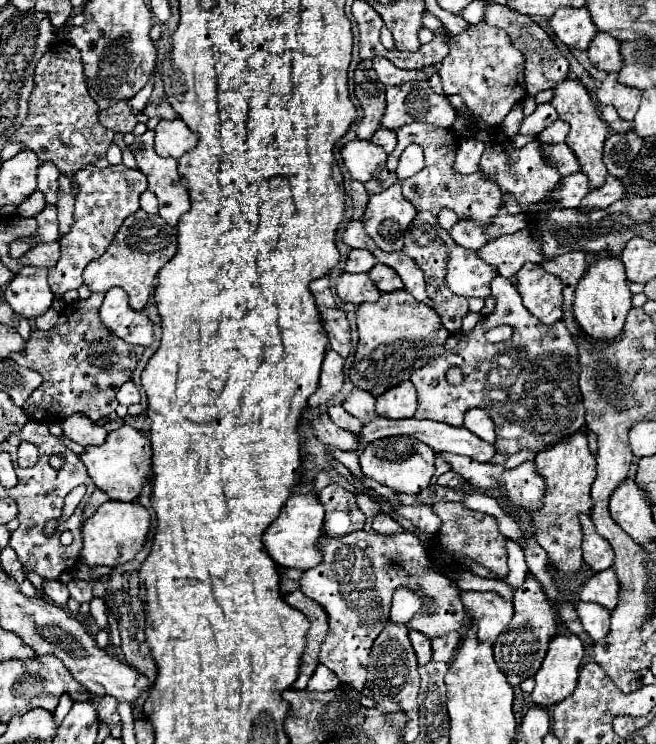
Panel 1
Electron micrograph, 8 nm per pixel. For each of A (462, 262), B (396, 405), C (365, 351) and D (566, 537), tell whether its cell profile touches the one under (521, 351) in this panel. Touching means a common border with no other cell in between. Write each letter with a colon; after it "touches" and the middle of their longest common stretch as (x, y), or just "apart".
A: touches (490, 284)
B: touches (417, 396)
C: touches (431, 358)
D: touches (568, 435)

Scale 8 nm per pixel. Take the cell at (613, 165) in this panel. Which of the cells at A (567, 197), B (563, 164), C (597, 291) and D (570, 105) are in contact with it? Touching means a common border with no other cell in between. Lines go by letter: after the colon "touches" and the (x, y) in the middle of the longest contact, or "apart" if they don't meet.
A: apart
B: apart
C: apart
D: touches (602, 155)

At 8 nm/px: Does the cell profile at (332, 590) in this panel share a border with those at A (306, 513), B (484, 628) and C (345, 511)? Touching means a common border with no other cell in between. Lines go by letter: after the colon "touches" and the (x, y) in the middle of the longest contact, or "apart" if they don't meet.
A: touches (322, 555)
B: touches (463, 607)
C: touches (341, 536)

